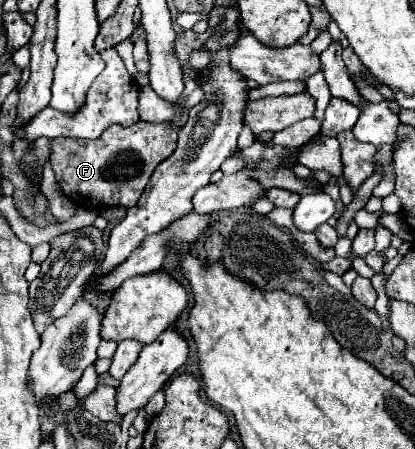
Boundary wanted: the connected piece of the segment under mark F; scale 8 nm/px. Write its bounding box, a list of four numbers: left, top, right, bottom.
[51,121,177,205]

